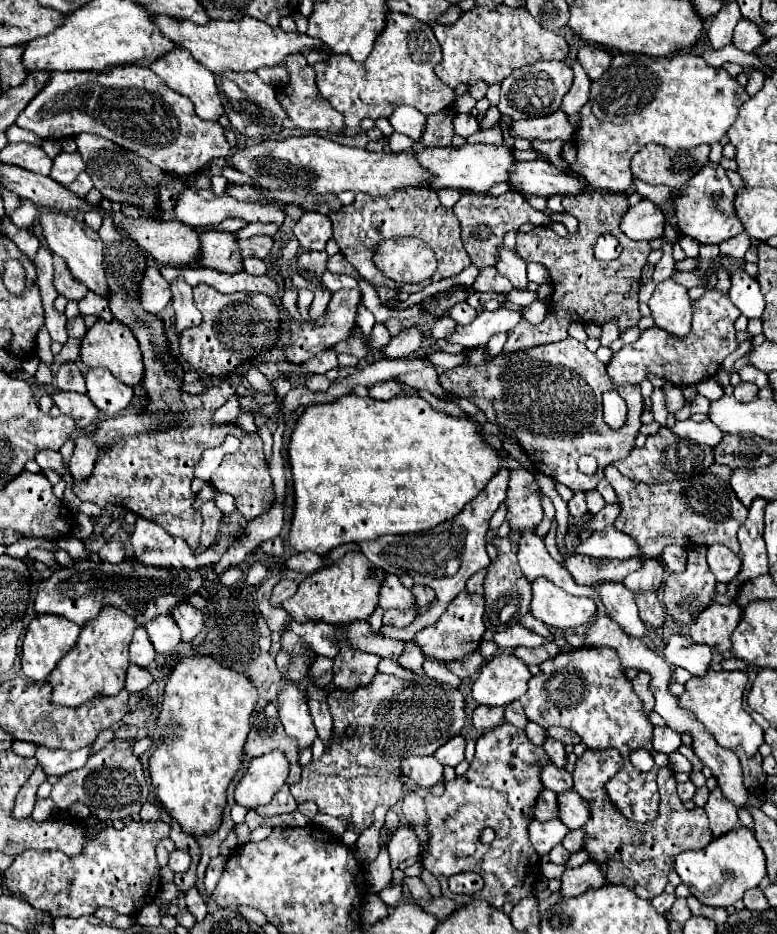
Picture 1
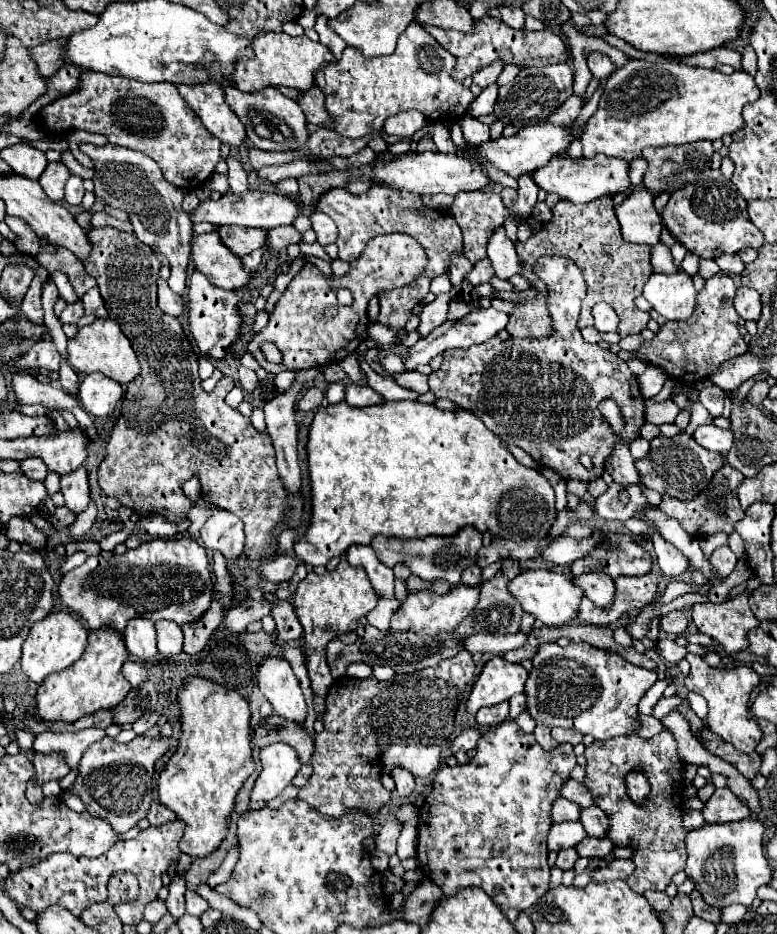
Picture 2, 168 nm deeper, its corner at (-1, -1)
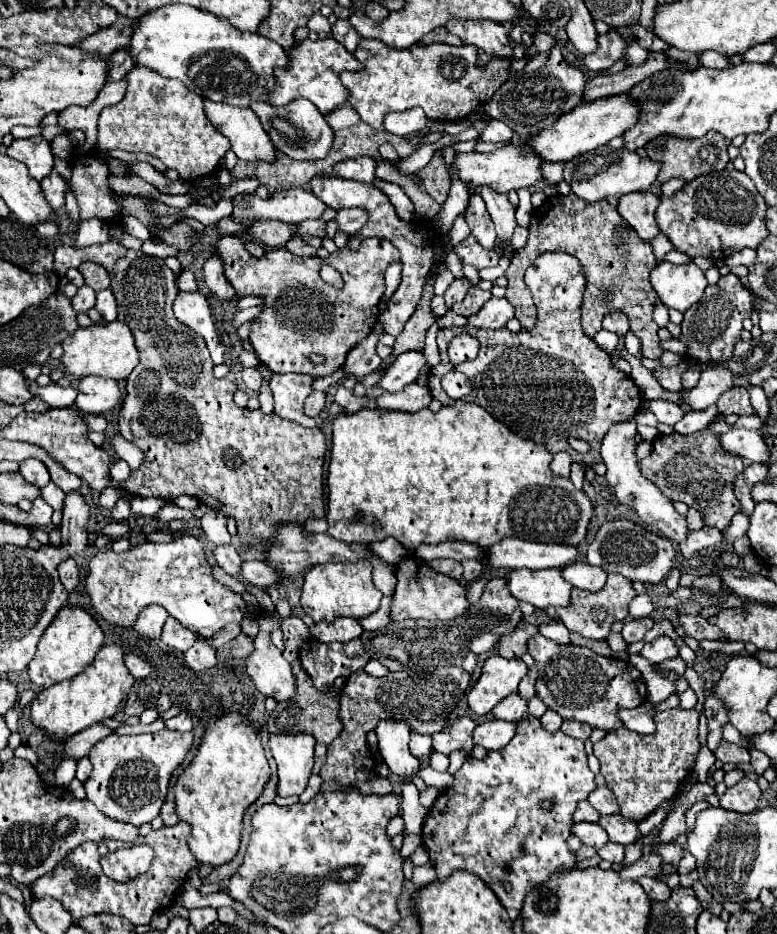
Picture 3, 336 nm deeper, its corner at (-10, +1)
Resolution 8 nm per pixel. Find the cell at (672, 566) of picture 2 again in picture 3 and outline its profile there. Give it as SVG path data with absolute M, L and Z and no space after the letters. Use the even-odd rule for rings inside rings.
M704 526L698 531L690 531L688 539L682 541L680 547L680 553L686 561L692 559L694 553L702 551L702 549L708 549L708 547L713 547L722 541L722 533L714 527Z

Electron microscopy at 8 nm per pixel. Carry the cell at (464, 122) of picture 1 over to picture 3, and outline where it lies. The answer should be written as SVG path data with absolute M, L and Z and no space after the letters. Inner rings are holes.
M490 119L490 121L486 123L486 129L480 133L480 137L482 137L482 141L502 143L502 141L512 141L512 139L514 139L514 133L512 133L512 129L510 129L506 123Z

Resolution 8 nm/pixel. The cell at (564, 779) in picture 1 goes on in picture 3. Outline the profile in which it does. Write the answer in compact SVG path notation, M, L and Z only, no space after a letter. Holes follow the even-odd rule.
M596 787L596 791L590 793L588 801L590 801L590 805L596 811L600 811L600 815L614 815L614 813L618 813L616 797L614 797L614 793L608 787Z

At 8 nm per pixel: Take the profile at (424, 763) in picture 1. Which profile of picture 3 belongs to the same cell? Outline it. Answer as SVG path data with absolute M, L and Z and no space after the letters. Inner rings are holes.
M412 731L412 739L410 739L410 753L414 757L428 757L432 753L432 737L430 735L420 735L416 731Z

